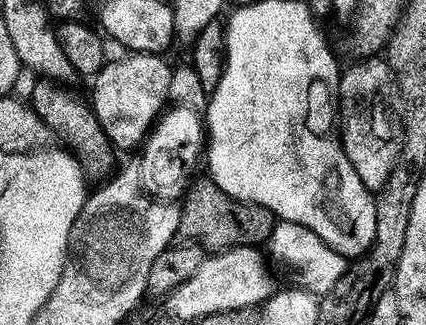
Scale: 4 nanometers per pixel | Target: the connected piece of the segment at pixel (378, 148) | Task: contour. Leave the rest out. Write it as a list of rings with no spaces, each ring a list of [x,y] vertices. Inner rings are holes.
[[[365,56],[357,61],[361,62],[341,70],[341,83],[337,89],[341,146],[359,180],[363,180],[370,192],[380,192],[401,151],[401,116],[388,61],[381,56]]]

